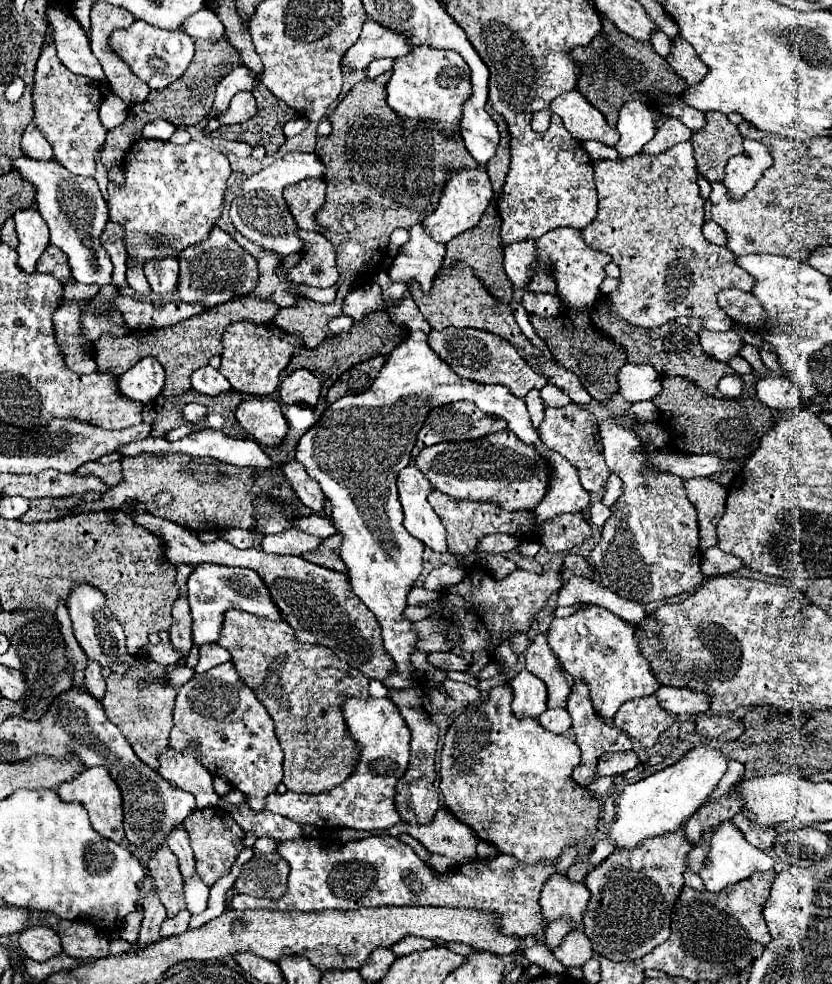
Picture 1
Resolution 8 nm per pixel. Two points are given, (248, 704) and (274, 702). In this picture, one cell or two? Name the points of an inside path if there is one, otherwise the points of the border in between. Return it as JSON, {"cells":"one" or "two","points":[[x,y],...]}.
{"cells":"two","points":[[240,678],[244,685],[252,689],[258,701],[264,705],[266,711],[268,711],[273,719],[275,730]]}

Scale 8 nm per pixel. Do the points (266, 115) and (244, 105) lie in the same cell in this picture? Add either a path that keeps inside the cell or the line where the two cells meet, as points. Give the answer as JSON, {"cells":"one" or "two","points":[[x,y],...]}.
{"cells":"two","points":[[223,124],[231,125],[241,123],[242,121],[247,121],[248,119],[254,117],[257,111],[254,91]]}

